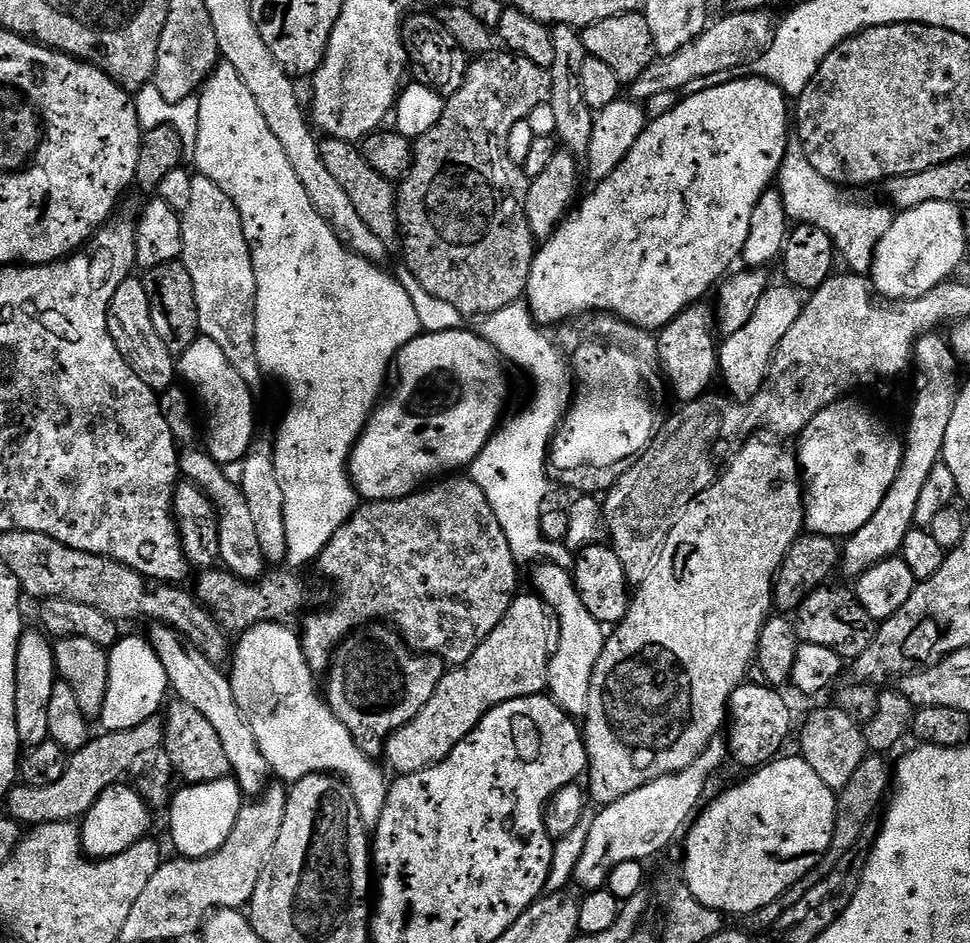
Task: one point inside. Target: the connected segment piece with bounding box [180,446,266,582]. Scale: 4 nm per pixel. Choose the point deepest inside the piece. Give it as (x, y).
(240, 552)

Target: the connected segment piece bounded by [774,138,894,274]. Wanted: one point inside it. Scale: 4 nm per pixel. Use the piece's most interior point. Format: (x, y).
(855, 228)

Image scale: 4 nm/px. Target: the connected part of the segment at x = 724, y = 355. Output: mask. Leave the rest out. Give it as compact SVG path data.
M791 286L784 288L769 287L764 297L758 302L750 322L738 330L738 334L723 337L718 348L718 372L728 383L727 391L735 399L743 402L748 400L764 385L768 376L768 367L772 365L774 354L778 350L778 342L786 335L786 330L798 322L798 314L802 307L802 296L797 289Z

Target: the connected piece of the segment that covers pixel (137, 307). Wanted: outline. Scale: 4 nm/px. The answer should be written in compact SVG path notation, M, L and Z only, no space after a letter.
M126 279L122 282L122 286L118 286L118 290L114 290L114 298L110 298L108 329L110 338L114 338L114 346L118 346L122 358L126 358L130 370L134 370L134 374L138 374L138 378L142 378L142 382L146 382L146 386L150 386L157 394L163 394L177 383L178 364L173 352L166 350L166 342L162 342L158 330L154 330L154 318L150 318L150 298L146 294L143 279Z

